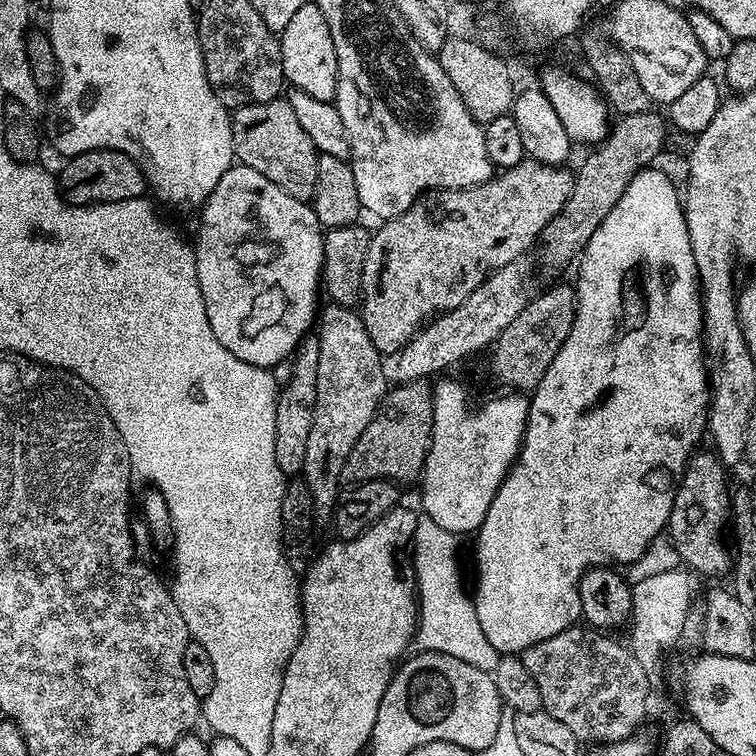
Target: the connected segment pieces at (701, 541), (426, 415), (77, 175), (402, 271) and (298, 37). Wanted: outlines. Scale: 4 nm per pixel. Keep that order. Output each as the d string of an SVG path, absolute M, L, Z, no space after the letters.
M697 450L688 459L680 486L676 489L666 532L672 535L669 536L670 542L675 546L681 561L693 573L720 576L733 567L729 545L728 548L724 545L724 528L726 532L730 524L730 488L727 488L728 480L724 477L726 468L721 464L719 455L715 451L707 451Z
M400 382L389 387L374 414L370 426L362 430L354 450L344 459L345 481L360 484L364 480L415 481L424 470L424 456L432 439L433 389L424 382Z
M95 148L63 161L64 169L58 172L60 195L73 206L109 204L135 200L146 192L144 171L126 154L109 148Z
M525 158L522 162L518 162L518 166L505 168L499 174L493 175L492 179L486 181L485 184L479 184L473 188L433 188L425 190L400 216L395 216L392 220L383 221L379 225L381 228L377 232L373 231L371 233L368 242L364 273L362 274L362 286L360 287L362 303L358 308L366 326L366 334L370 334L370 342L374 342L377 350L382 354L388 354L388 352L392 352L391 354L399 353L400 349L411 342L413 336L424 327L429 318L435 318L441 312L449 312L452 308L457 308L484 281L488 273L494 272L507 264L517 263L523 257L520 256L523 252L531 250L532 244L534 248L534 245L539 241L542 230L555 218L558 210L562 210L562 206L566 206L566 202L570 198L573 173L571 171L567 172L568 170L564 166L543 164L537 160Z
M314 2L302 6L302 10L294 13L294 19L286 26L286 30L278 33L278 37L285 81L292 84L295 91L310 94L310 98L335 101L338 58L334 50L334 38L330 38L330 26L326 26L322 10L318 10Z

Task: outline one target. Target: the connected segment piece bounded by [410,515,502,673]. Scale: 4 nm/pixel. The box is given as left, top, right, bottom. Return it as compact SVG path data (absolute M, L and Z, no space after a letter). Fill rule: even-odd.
M421 515L416 521L410 549L412 567L416 569L416 595L418 597L418 627L414 637L417 649L438 654L450 654L458 662L470 662L478 670L491 672L498 666L502 653L494 650L478 626L478 614L473 597L464 593L464 580L456 565L461 541L450 530L442 530L438 522Z

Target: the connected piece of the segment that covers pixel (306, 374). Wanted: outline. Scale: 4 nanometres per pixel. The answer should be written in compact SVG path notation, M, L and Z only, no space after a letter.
M309 334L300 339L300 344L292 353L292 373L290 380L279 389L276 398L276 413L274 414L274 458L278 458L278 466L284 471L285 477L292 478L304 471L306 458L306 442L310 438L312 425L312 408L318 398L318 346L322 343L321 337Z

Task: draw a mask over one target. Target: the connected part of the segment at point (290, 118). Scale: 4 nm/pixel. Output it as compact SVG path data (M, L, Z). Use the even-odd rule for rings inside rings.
M277 98L267 103L241 106L233 111L232 151L241 164L256 170L264 178L302 201L311 199L317 186L317 158L319 152L299 125L293 107L287 99Z

